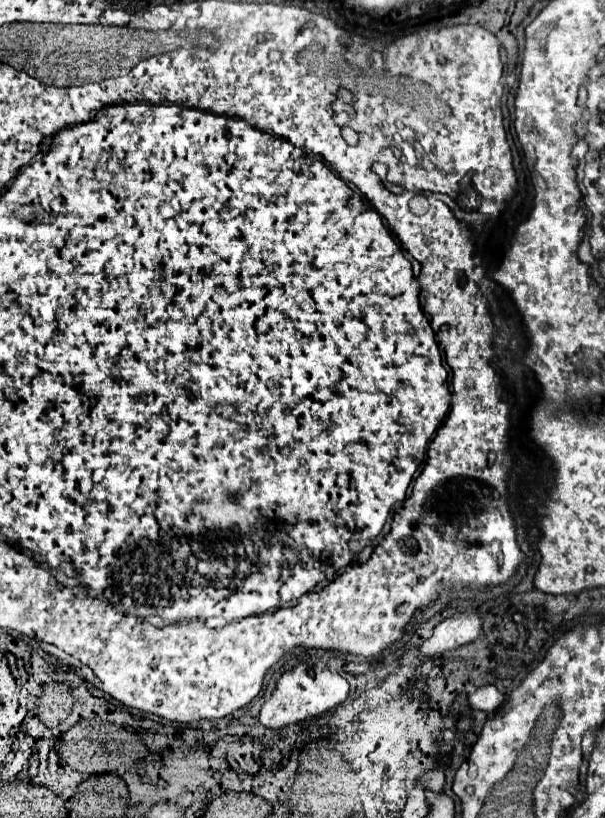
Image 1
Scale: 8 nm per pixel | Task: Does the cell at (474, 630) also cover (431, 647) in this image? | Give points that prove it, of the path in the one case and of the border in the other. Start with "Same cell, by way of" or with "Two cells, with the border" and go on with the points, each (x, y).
Same cell, by way of (468, 630)

